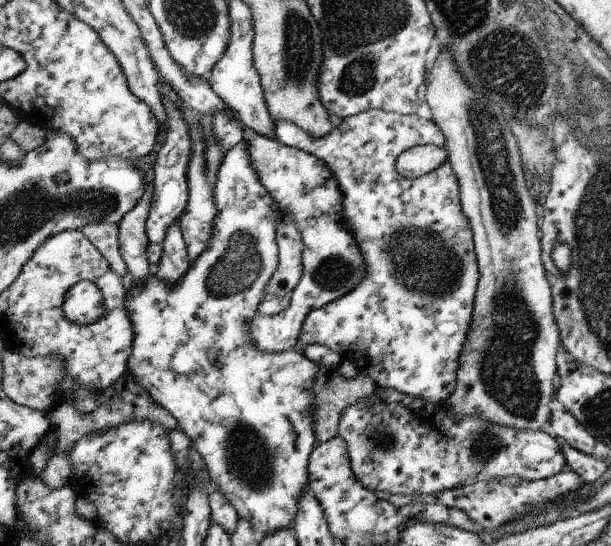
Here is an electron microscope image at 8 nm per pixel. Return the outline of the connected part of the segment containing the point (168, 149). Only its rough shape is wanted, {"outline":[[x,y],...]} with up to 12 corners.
{"outline":[[165,98],[168,135],[158,151],[149,242],[162,245],[189,197],[189,128]]}

